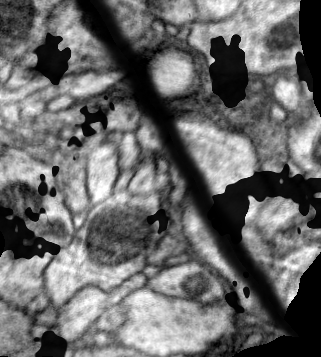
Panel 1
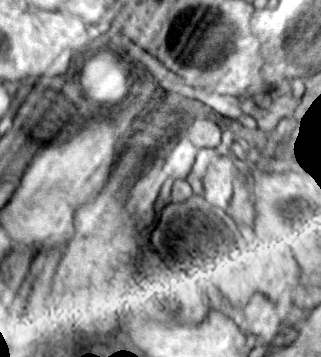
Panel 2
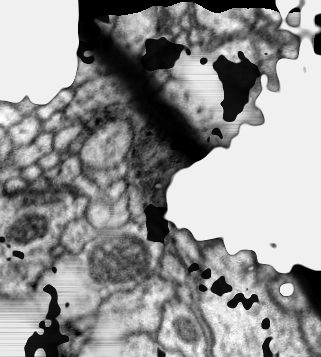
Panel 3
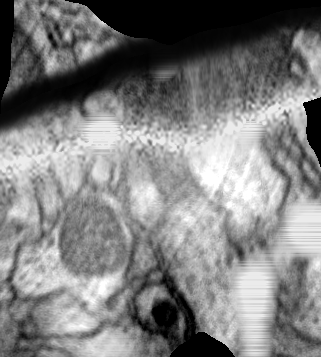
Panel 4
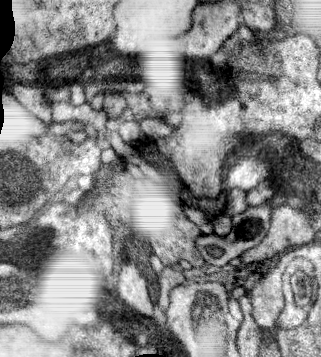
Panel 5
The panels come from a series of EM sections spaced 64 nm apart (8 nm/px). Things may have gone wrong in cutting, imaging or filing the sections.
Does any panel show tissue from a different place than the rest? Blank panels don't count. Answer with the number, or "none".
5

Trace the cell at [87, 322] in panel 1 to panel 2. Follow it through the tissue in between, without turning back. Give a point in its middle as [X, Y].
[260, 316]

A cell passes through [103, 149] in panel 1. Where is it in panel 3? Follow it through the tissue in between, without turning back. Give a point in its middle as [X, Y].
[97, 213]

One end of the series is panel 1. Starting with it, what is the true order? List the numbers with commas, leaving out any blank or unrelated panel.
1, 2, 4, 3

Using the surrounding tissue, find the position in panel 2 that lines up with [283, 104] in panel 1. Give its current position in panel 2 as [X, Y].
[0, 118]

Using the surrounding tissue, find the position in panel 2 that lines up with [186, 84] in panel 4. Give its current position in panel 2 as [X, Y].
[130, 120]

